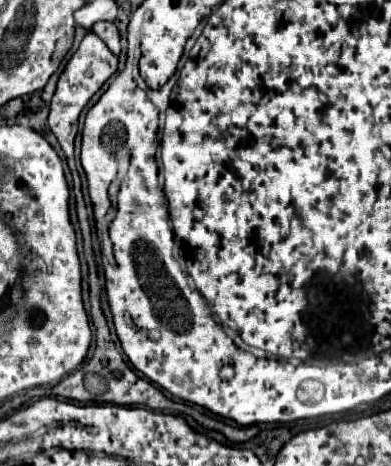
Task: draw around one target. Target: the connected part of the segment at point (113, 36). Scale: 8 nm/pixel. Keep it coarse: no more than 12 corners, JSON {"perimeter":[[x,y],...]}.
{"perimeter":[[111,21],[95,23],[93,33],[115,55],[121,53],[121,35]]}

